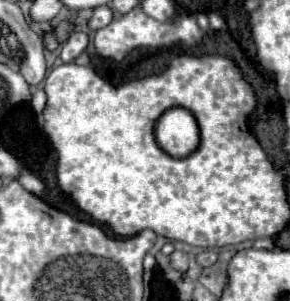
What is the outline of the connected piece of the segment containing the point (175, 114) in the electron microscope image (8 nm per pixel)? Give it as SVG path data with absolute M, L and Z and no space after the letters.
M182 107L163 113L155 125L155 139L171 157L189 157L199 147L199 125L195 117Z

